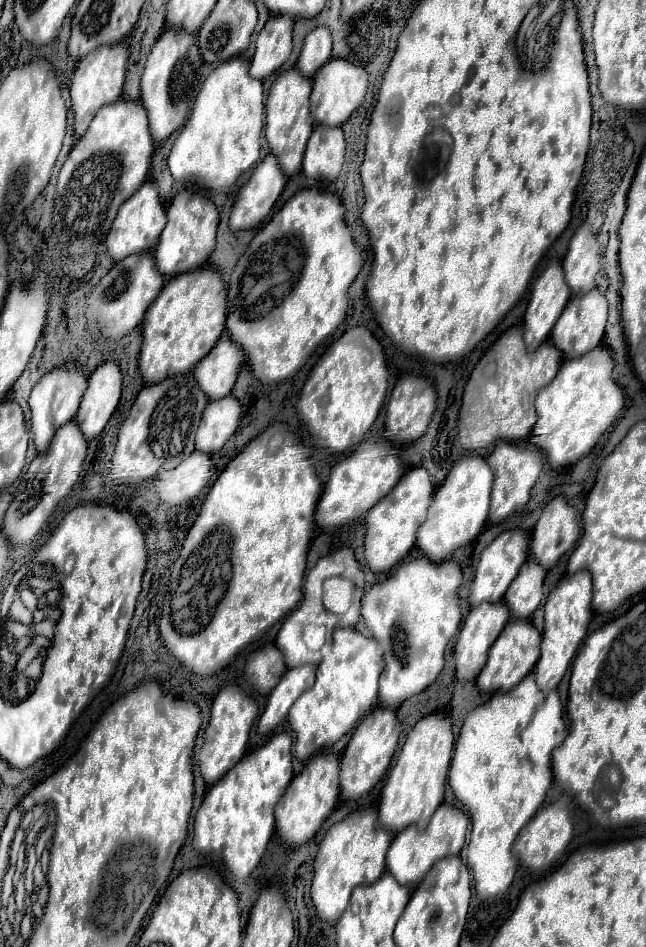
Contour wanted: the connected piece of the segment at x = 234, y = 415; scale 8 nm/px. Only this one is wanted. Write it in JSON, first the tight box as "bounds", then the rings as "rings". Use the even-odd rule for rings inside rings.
{"bounds":[195,395,241,453],"rings":[[[233,395],[209,401],[205,407],[205,415],[201,417],[201,427],[195,435],[195,449],[203,453],[219,451],[237,431],[239,417],[241,405]]]}

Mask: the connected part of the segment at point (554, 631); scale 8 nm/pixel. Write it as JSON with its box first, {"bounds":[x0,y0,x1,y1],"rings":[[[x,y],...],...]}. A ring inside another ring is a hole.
{"bounds":[535,569,591,693],"rings":[[[589,569],[577,571],[575,575],[563,577],[557,587],[549,593],[545,603],[545,631],[541,641],[541,657],[535,665],[535,679],[541,691],[549,693],[557,689],[561,683],[571,659],[575,657],[581,641],[587,635],[587,627],[591,621],[591,575]]]}

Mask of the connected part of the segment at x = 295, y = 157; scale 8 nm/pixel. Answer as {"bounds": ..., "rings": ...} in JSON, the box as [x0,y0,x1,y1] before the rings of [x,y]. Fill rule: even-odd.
{"bounds":[265,69,313,177],"rings":[[[289,69],[281,73],[275,83],[271,85],[269,97],[267,97],[267,113],[265,113],[265,139],[269,143],[269,149],[277,155],[281,169],[287,177],[295,175],[301,169],[303,153],[307,139],[313,131],[313,117],[309,109],[309,93],[311,93],[311,79],[303,77],[297,69]]]}

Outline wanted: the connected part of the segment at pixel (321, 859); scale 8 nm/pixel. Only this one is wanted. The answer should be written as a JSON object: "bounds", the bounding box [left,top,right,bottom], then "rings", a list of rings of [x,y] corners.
{"bounds":[311,807,393,923],"rings":[[[365,807],[361,811],[349,813],[343,821],[331,825],[327,835],[319,845],[319,853],[315,857],[315,875],[311,885],[311,899],[317,915],[323,921],[337,923],[341,911],[349,905],[351,891],[357,885],[375,883],[385,873],[385,855],[393,841],[393,835],[385,829],[377,827],[377,809]]]}

